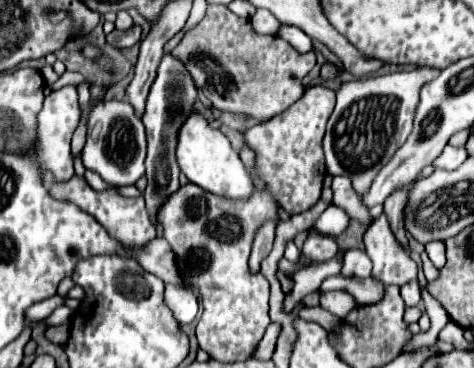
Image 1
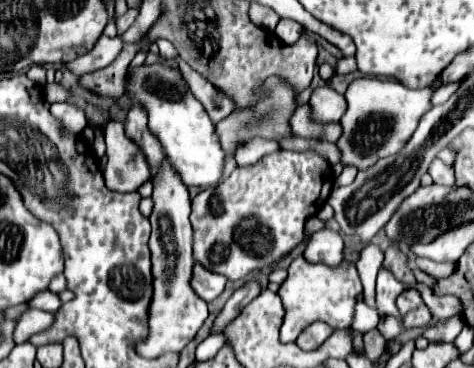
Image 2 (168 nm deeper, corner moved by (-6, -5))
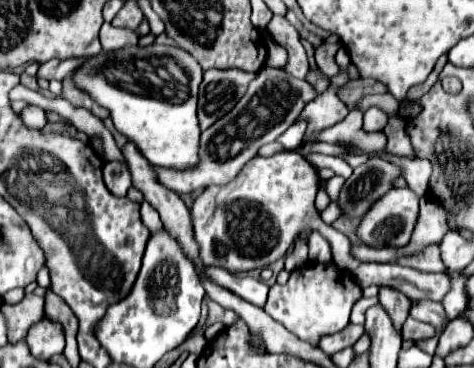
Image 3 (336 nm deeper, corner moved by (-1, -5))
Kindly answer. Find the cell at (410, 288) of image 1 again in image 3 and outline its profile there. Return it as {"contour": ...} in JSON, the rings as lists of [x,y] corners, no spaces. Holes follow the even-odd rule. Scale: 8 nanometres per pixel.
{"contour":[[[409,317],[405,321],[405,325],[403,325],[401,335],[403,335],[403,339],[409,339],[409,341],[417,343],[417,341],[435,337],[435,329],[431,325],[427,325],[427,323],[421,323],[421,321],[415,321],[413,317]]]}

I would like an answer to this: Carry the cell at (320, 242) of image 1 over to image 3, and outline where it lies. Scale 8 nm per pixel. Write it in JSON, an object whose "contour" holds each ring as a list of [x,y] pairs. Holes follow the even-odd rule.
{"contour":[[[313,231],[309,235],[309,261],[311,263],[329,263],[331,261],[331,247],[321,237],[319,231]]]}

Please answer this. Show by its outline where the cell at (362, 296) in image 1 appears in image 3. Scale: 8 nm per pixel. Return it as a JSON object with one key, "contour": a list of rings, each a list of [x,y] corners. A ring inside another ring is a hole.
{"contour":[[[417,301],[413,307],[411,307],[411,317],[413,319],[419,319],[419,321],[425,321],[433,327],[443,327],[445,321],[445,309],[441,303],[435,303],[435,301]]]}

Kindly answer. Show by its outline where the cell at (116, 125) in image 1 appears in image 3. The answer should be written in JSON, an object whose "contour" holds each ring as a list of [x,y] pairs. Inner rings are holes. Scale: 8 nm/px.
{"contour":[[[119,161],[103,165],[103,179],[105,179],[107,189],[117,197],[125,197],[127,189],[131,187],[131,173]]]}

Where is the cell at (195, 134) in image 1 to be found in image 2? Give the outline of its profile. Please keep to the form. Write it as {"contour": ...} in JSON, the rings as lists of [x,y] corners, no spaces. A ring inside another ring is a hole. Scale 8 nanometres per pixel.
{"contour":[[[142,65],[132,71],[132,77],[126,85],[132,93],[132,99],[148,111],[148,127],[162,143],[162,149],[168,161],[178,169],[184,185],[192,187],[212,187],[218,185],[224,173],[224,149],[216,135],[216,127],[210,121],[206,109],[198,99],[192,97],[184,85],[182,73],[164,65]]]}

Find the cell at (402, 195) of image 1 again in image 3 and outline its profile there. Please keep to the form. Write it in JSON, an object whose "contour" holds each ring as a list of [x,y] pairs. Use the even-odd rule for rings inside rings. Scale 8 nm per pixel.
{"contour":[[[379,289],[379,305],[387,311],[397,333],[401,333],[401,327],[403,327],[405,319],[409,317],[411,299],[403,297],[403,293],[399,293],[395,289]]]}

